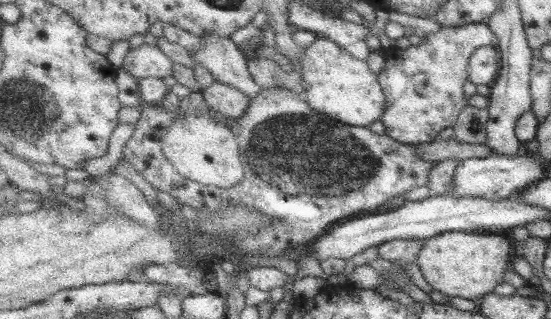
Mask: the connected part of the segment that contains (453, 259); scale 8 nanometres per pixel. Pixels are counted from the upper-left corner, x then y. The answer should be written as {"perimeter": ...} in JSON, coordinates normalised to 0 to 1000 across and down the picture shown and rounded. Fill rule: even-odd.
{"perimeter":[[[813,724],[773,752],[766,787],[759,793],[757,828],[786,906],[809,928],[868,944],[897,918],[909,887],[918,887],[918,856],[931,843],[935,774],[936,755],[918,737]]]}

